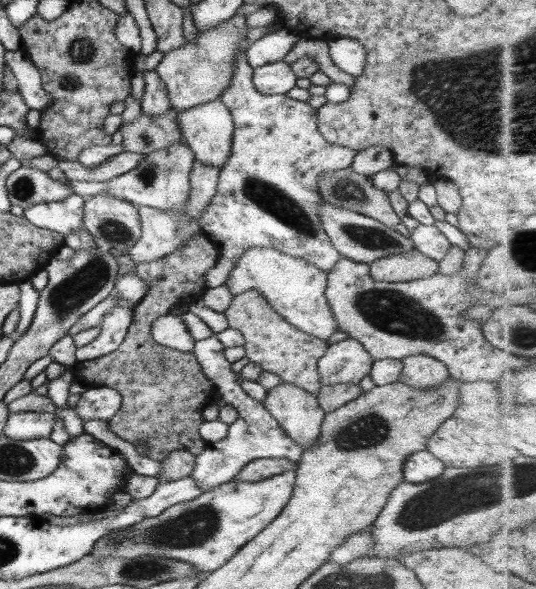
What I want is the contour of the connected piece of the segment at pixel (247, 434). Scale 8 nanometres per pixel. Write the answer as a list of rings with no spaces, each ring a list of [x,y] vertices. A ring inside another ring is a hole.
[[[213,334],[210,338],[197,340],[192,353],[197,358],[202,372],[212,381],[215,392],[225,400],[225,404],[233,406],[238,411],[238,418],[229,425],[226,438],[209,444],[200,454],[196,455],[196,464],[190,476],[199,482],[199,487],[204,491],[215,486],[230,482],[235,476],[254,459],[285,458],[297,463],[302,456],[303,448],[296,444],[288,433],[280,428],[280,424],[266,410],[266,407],[241,387],[240,375],[231,369],[231,363],[224,356],[223,342]]]

